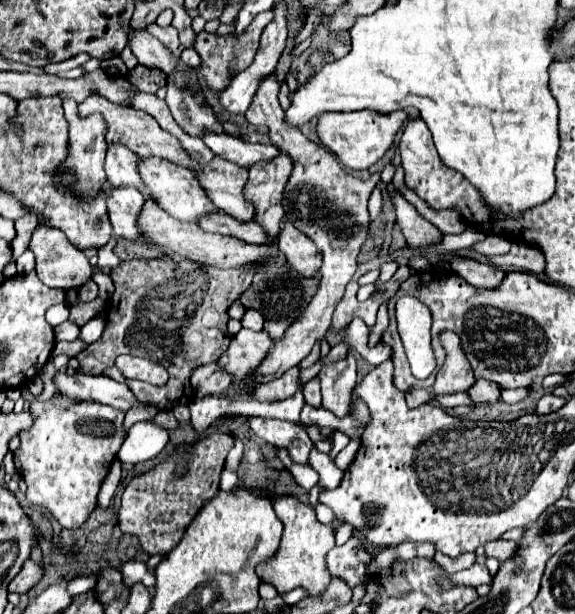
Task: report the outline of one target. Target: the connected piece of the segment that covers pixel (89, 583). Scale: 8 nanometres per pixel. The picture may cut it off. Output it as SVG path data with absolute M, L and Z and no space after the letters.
M92 574L92 578L88 578L88 576L78 576L78 578L74 578L74 580L68 584L68 594L70 594L70 596L76 596L76 594L80 594L80 592L88 592L88 590L94 588L96 580L98 580L96 574Z

